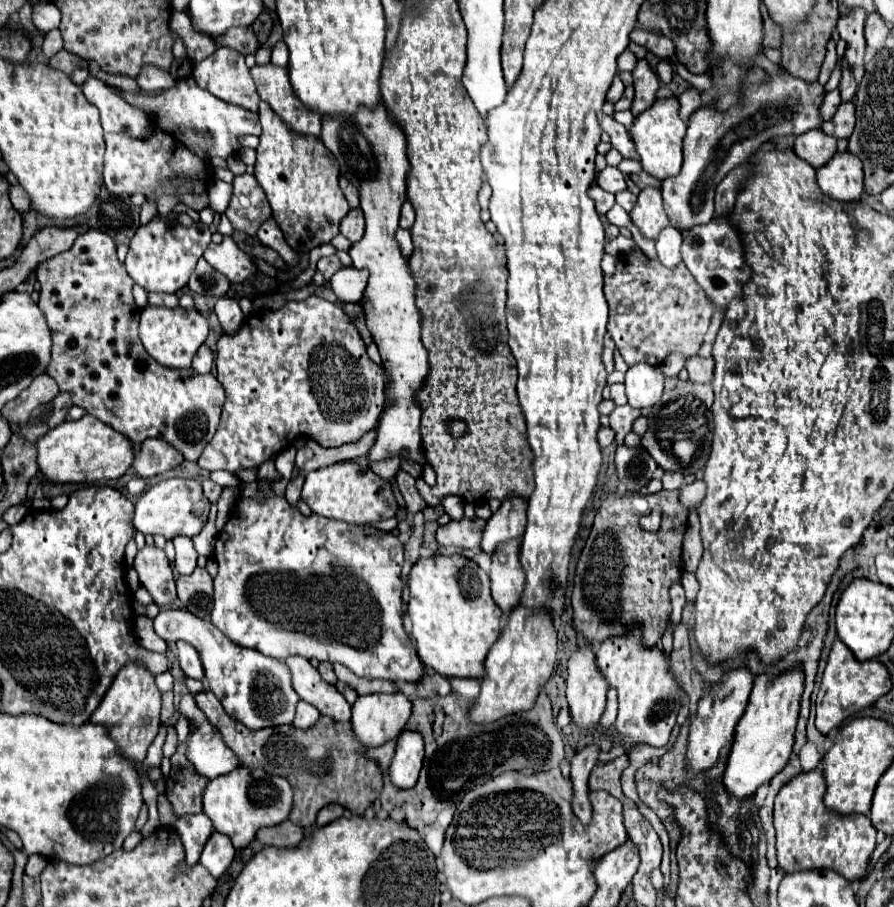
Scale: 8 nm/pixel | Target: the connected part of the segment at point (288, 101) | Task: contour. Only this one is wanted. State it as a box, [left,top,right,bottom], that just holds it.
[250,63,322,137]

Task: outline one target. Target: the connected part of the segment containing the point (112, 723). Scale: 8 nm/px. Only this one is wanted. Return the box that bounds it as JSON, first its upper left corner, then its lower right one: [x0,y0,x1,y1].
[90,663,160,769]

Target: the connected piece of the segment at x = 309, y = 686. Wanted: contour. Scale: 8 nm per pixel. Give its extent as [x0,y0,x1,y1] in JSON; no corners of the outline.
[284,655,350,721]

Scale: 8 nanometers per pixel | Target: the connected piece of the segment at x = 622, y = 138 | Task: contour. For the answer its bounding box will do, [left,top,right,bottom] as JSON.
[598,113,638,159]

